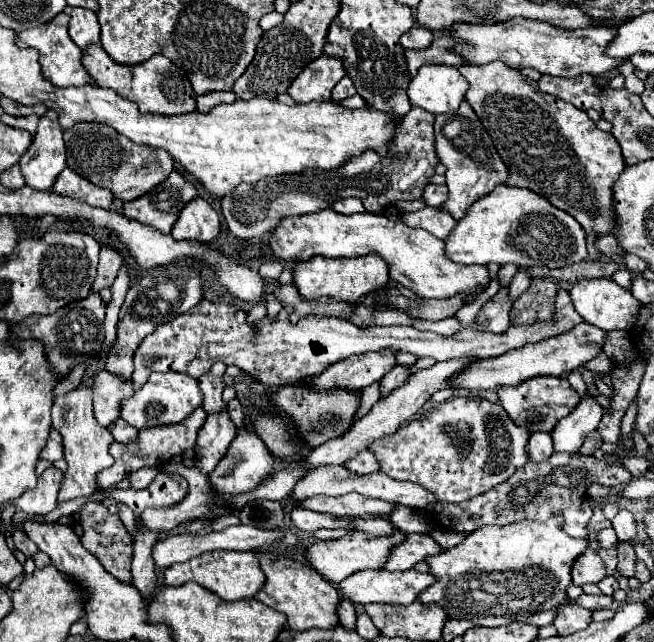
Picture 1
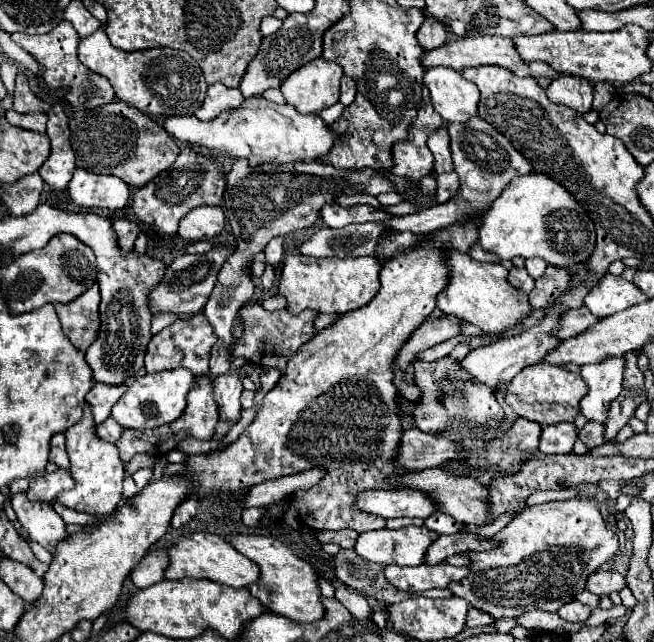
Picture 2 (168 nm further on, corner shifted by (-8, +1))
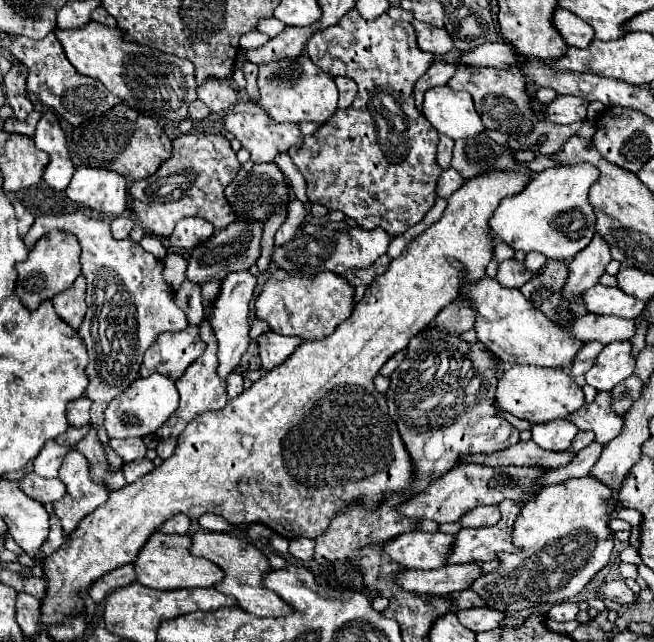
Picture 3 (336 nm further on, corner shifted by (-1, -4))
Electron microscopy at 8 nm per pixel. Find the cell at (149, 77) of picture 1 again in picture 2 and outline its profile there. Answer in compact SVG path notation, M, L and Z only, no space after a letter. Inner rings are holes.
M97 29L93 35L79 41L79 59L91 71L107 77L115 89L115 95L137 107L141 113L155 117L169 115L195 115L207 97L207 83L199 65L185 53L169 47L155 47L137 53L125 53L115 49L105 29Z

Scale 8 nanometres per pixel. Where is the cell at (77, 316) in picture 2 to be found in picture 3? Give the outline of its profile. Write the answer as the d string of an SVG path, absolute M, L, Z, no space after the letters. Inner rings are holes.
M78 276L68 290L64 290L52 298L56 314L62 316L62 320L68 322L74 330L80 328L82 318L86 314L84 298L86 298L86 278L84 276Z

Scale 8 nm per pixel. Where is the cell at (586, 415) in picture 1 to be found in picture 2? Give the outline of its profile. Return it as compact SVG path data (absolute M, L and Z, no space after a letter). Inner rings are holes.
M611 357L609 361L581 367L581 377L589 385L589 393L581 399L579 413L587 417L587 421L607 421L609 405L621 393L623 363L625 361L621 357Z

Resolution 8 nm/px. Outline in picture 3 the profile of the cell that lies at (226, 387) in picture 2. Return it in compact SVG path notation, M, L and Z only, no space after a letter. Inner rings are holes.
M250 270L230 272L230 274L226 274L222 278L220 294L214 298L214 302L210 306L208 320L210 320L210 326L214 328L214 334L216 334L218 346L220 346L220 350L218 350L218 360L220 360L218 374L222 378L226 378L240 364L242 354L250 346L250 338L248 338L248 332L250 332L248 312L250 312L250 300L252 300L254 288L256 288L256 276L250 274Z

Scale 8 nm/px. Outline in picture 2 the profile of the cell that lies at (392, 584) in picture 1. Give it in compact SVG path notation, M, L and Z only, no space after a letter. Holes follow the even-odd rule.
M387 565L383 569L385 579L403 593L423 593L427 589L445 589L453 581L465 579L469 573L467 567L453 565L417 565L417 567L397 567Z

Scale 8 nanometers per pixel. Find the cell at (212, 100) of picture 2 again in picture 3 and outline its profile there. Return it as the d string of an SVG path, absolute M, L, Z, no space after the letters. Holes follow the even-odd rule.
M210 78L196 88L198 98L210 108L212 114L224 114L236 102L236 90L228 80Z

